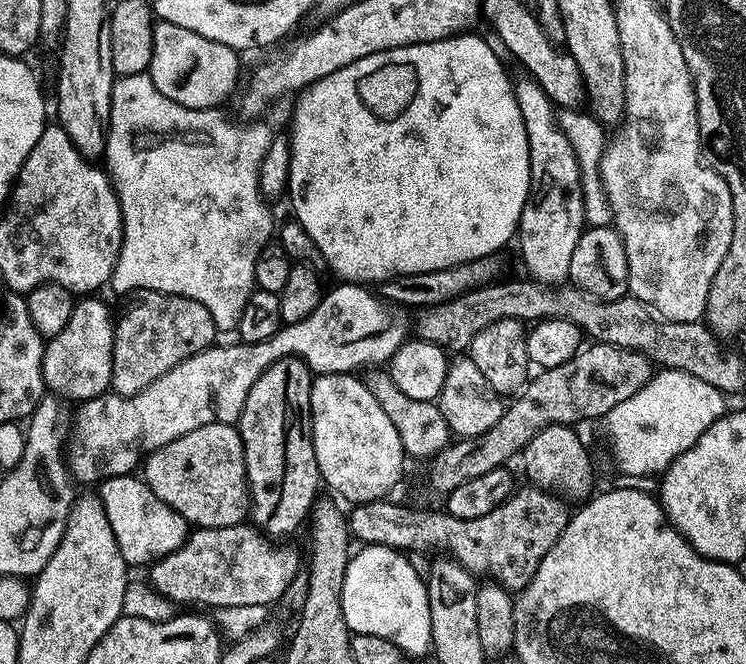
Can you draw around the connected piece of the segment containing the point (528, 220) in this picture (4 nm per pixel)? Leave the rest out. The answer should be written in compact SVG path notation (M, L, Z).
M525 81L515 85L516 101L518 110L522 110L530 154L530 190L518 229L520 256L528 271L525 273L537 284L560 286L568 280L570 254L574 254L574 246L578 246L580 233L586 228L580 188L576 182L580 169L571 144L559 129L552 101L535 81Z

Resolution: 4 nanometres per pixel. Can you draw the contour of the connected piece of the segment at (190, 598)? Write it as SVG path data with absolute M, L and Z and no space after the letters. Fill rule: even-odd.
M245 522L221 528L196 528L176 552L164 556L151 565L150 583L175 605L205 604L209 610L226 606L272 606L301 571L302 556L286 542L273 542L261 529Z

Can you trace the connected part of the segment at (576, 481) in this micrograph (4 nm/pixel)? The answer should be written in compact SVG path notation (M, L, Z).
M555 424L542 430L527 444L522 453L524 472L531 483L542 492L555 497L561 502L580 500L584 502L593 495L592 489L592 460L580 441L575 427L566 424Z

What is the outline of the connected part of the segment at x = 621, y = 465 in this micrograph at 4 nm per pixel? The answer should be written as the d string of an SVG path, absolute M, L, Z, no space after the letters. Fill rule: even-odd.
M660 368L642 390L630 394L630 398L618 402L618 406L608 412L608 444L612 447L612 460L617 470L628 476L655 477L663 473L677 457L690 450L706 430L710 430L712 423L725 415L724 400L725 393L710 386L710 382L702 382L702 378L694 378L689 372L677 368Z

